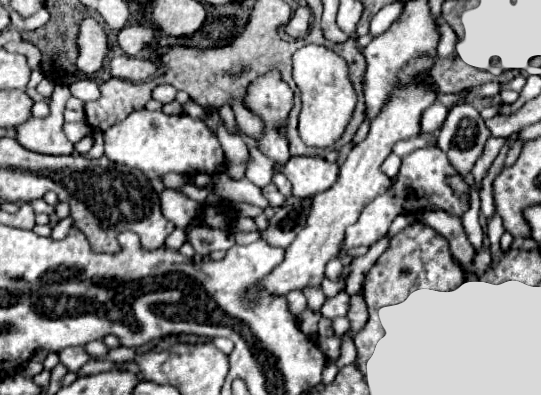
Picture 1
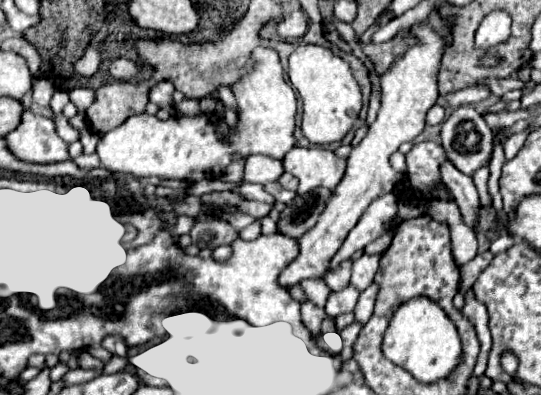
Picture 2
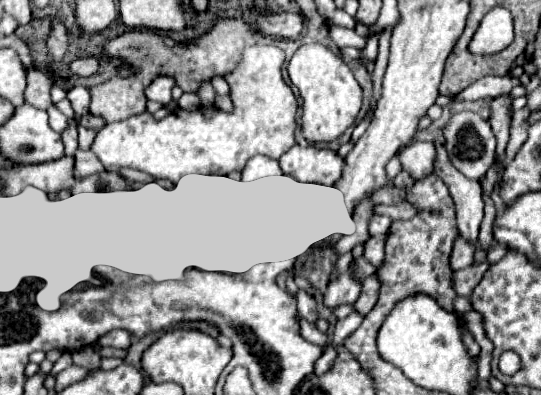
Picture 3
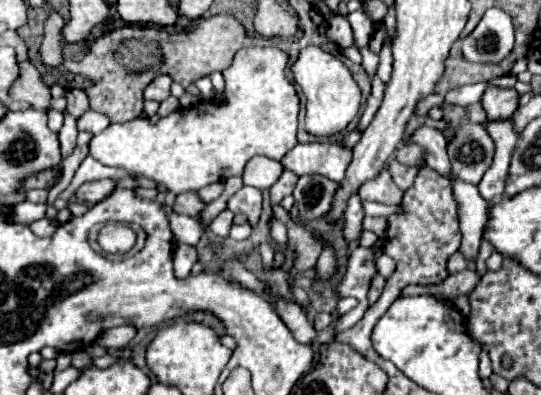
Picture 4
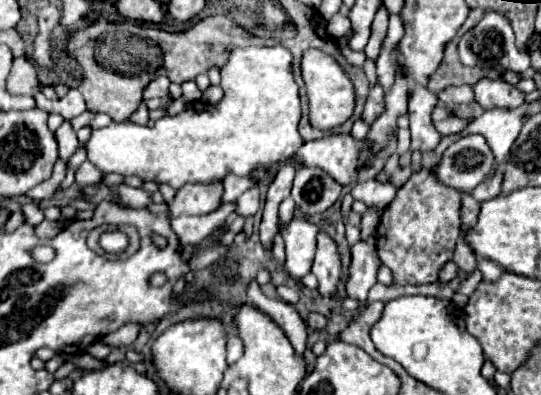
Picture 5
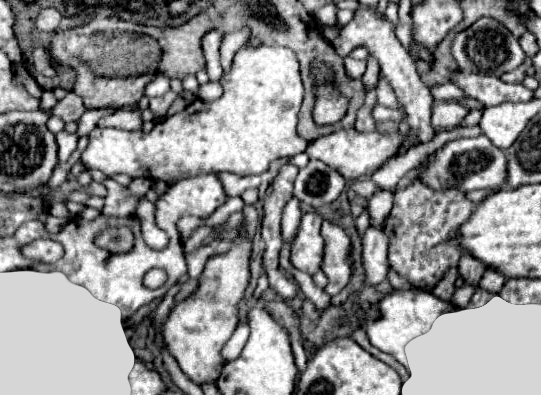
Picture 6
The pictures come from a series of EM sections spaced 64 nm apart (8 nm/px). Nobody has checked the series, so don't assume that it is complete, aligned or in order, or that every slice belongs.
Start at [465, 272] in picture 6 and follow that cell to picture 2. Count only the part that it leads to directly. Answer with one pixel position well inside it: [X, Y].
[463, 189]

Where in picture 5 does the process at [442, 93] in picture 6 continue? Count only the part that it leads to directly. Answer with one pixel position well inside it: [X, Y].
[457, 94]

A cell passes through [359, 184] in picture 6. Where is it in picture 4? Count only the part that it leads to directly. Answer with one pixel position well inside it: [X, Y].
[383, 191]

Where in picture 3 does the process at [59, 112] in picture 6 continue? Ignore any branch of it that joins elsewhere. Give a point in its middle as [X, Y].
[79, 98]

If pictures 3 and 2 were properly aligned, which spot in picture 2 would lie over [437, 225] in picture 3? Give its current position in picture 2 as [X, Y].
[439, 222]

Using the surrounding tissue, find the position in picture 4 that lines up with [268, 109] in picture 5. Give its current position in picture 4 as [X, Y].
[267, 110]

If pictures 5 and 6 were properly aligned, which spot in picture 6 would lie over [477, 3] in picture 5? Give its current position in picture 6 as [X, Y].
[476, 3]

